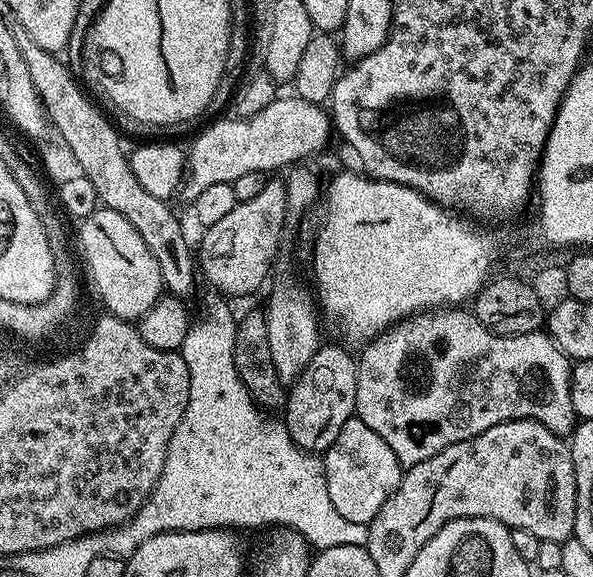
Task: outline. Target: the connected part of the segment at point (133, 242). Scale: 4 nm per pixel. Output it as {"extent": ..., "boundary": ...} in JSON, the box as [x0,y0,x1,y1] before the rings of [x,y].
{"extent":[79,208,165,322],"boundary":[[[96,208],[94,213],[82,218],[80,225],[83,225],[79,229],[79,241],[83,244],[83,257],[87,260],[88,271],[91,272],[91,281],[95,284],[95,289],[99,292],[104,307],[107,308],[104,310],[110,316],[120,317],[122,321],[138,322],[139,318],[145,315],[145,311],[149,311],[149,307],[153,307],[153,303],[157,303],[165,293],[161,279],[161,267],[157,267],[157,259],[153,257],[153,251],[149,249],[145,239],[137,235],[137,227],[133,227],[133,223],[125,219],[125,215],[112,209]]]}

